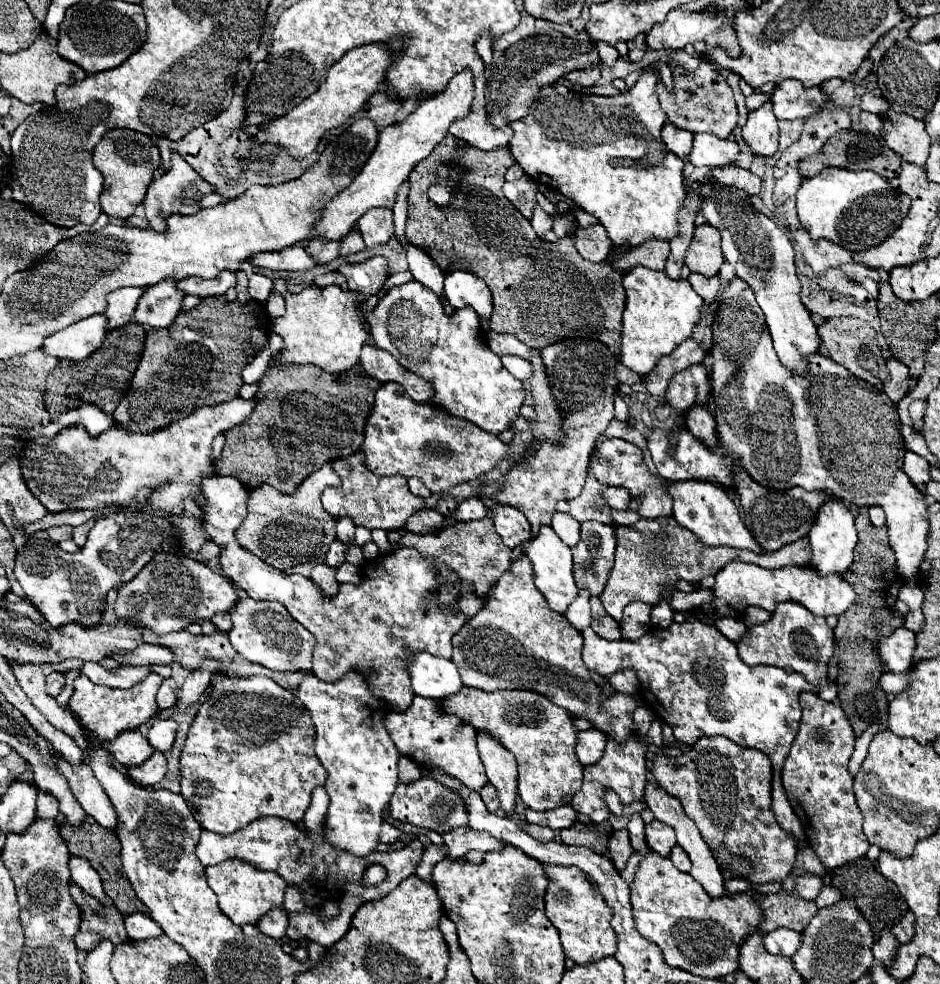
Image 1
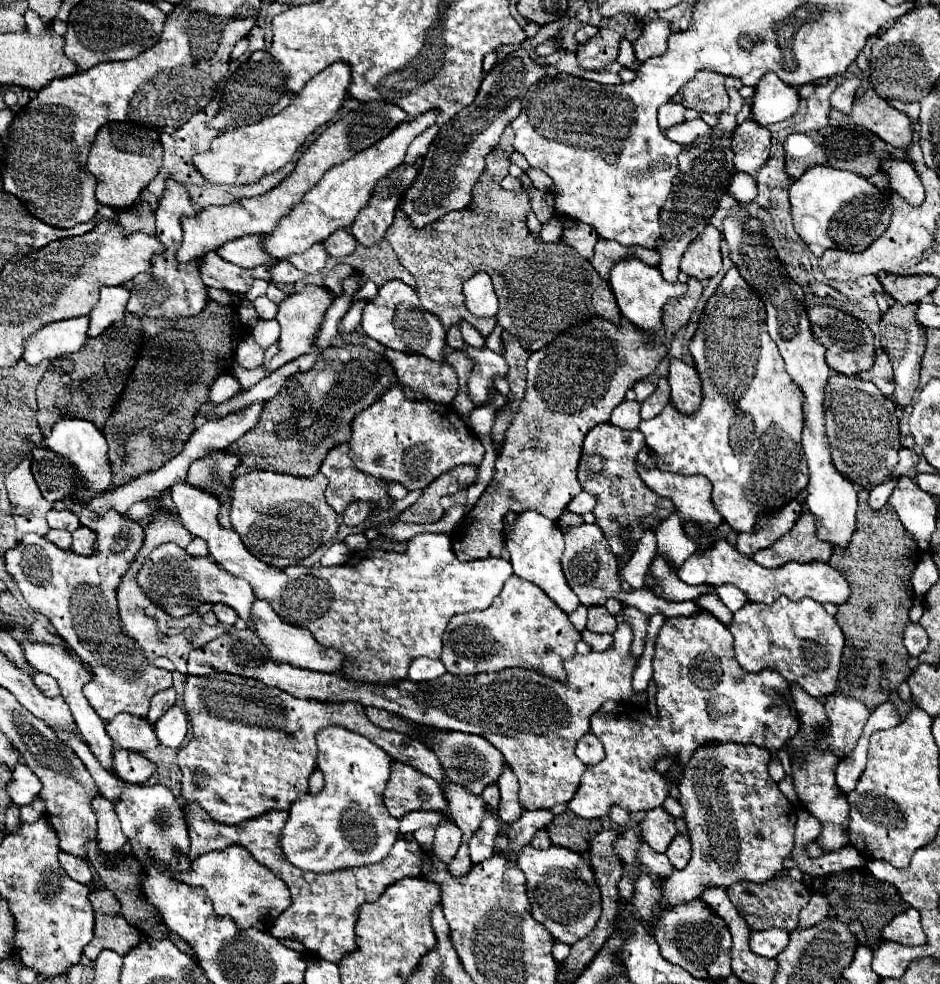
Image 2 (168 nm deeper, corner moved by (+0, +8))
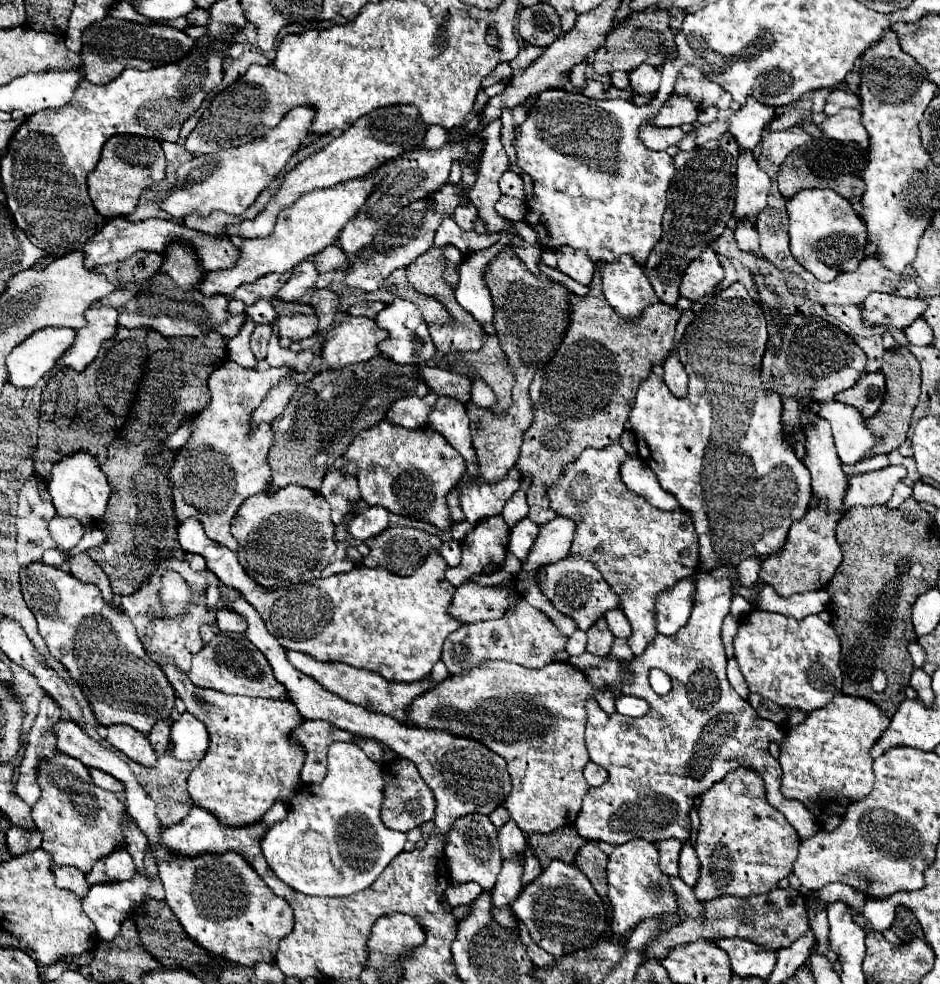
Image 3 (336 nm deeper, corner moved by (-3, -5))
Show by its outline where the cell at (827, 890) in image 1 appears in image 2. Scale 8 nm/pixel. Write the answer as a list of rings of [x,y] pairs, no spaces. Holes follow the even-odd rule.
[[[820,893],[810,897],[810,903],[800,911],[800,919],[798,919],[798,929],[808,929],[812,925],[822,923],[828,917],[828,899]]]

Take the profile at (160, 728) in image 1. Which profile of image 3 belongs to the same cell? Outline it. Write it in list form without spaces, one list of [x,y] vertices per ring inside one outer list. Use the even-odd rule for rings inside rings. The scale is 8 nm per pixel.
[[[189,712],[181,714],[171,726],[171,756],[177,760],[201,760],[209,746],[205,726]]]

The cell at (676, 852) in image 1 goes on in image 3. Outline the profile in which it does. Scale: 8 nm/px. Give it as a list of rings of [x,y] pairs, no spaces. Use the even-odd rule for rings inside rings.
[[[691,838],[683,842],[681,856],[679,856],[679,876],[687,886],[695,886],[699,876],[699,860],[695,854],[695,848],[691,844]]]

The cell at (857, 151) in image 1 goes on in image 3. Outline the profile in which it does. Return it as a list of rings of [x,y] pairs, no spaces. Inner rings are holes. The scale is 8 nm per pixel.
[[[817,138],[793,150],[779,166],[779,174],[777,174],[779,192],[785,198],[791,198],[803,188],[831,188],[845,198],[855,198],[855,196],[861,196],[865,188],[861,178],[865,164],[867,164],[867,150],[863,150],[855,142],[845,144],[845,142],[827,140],[827,138]]]

